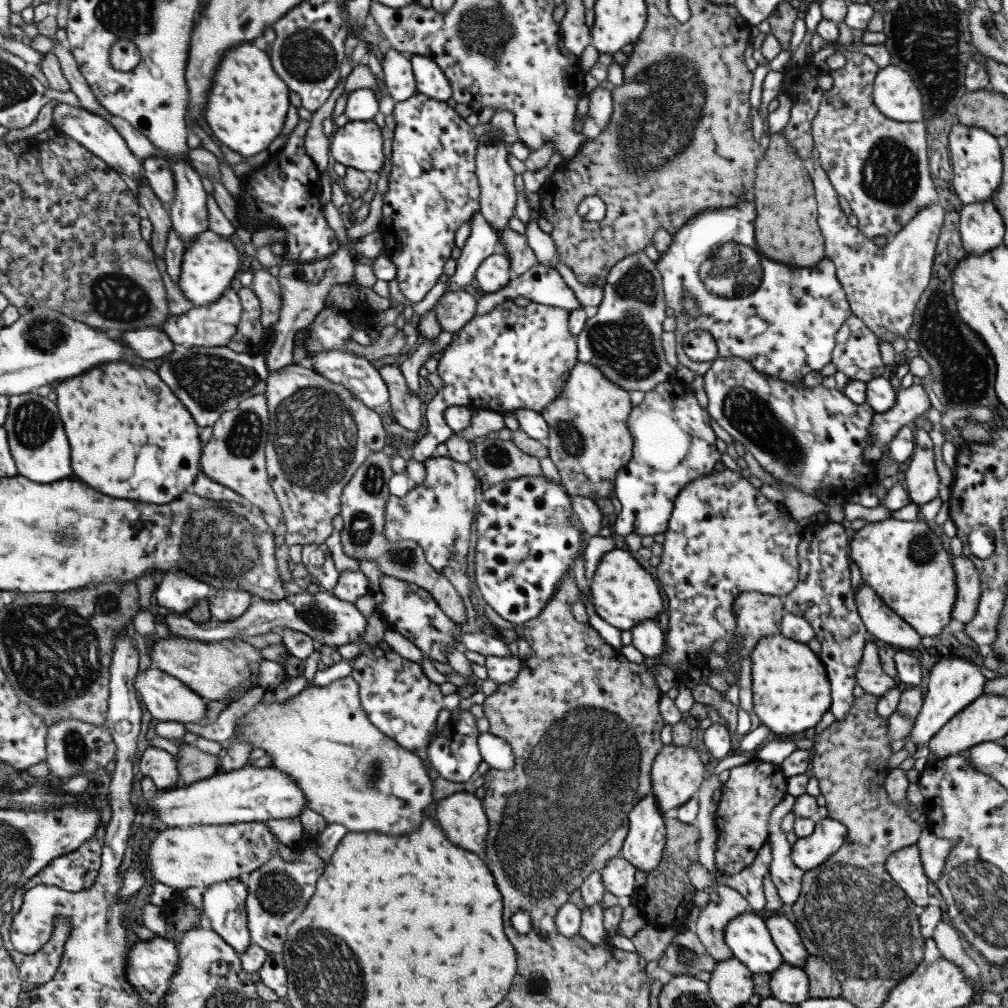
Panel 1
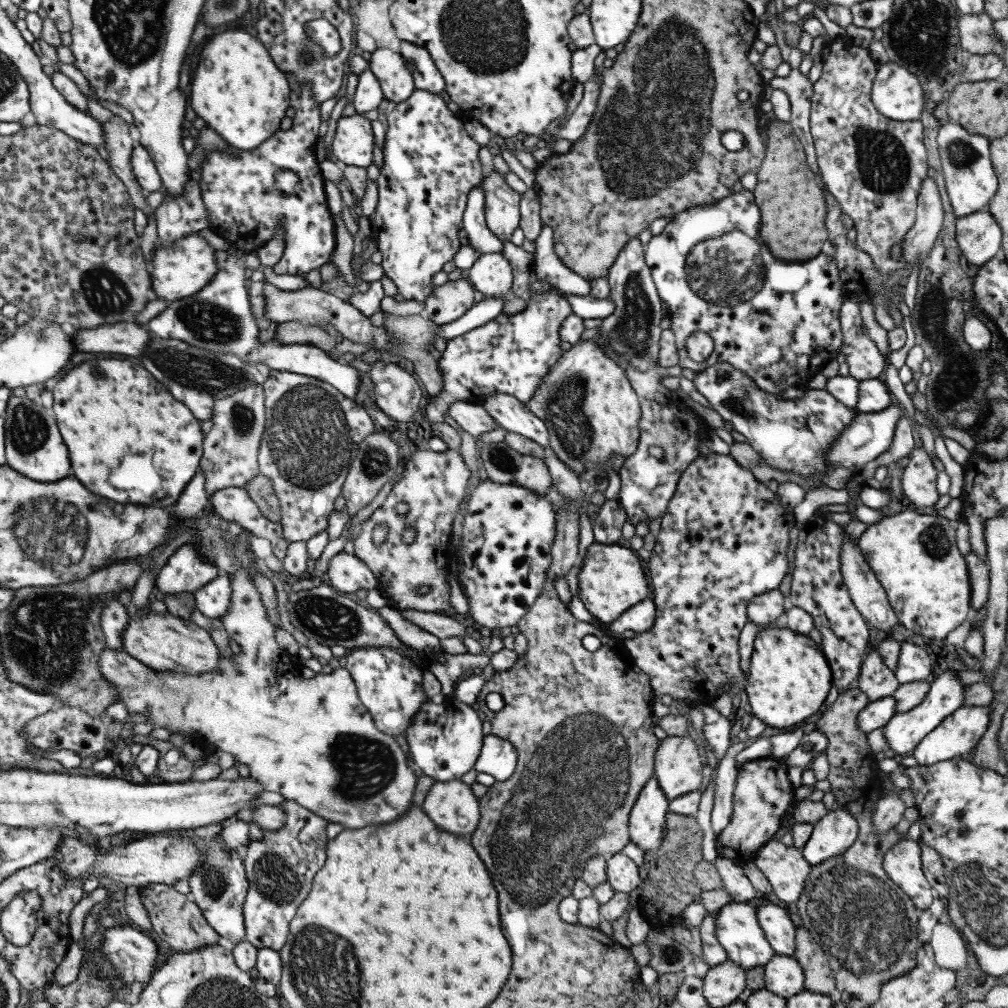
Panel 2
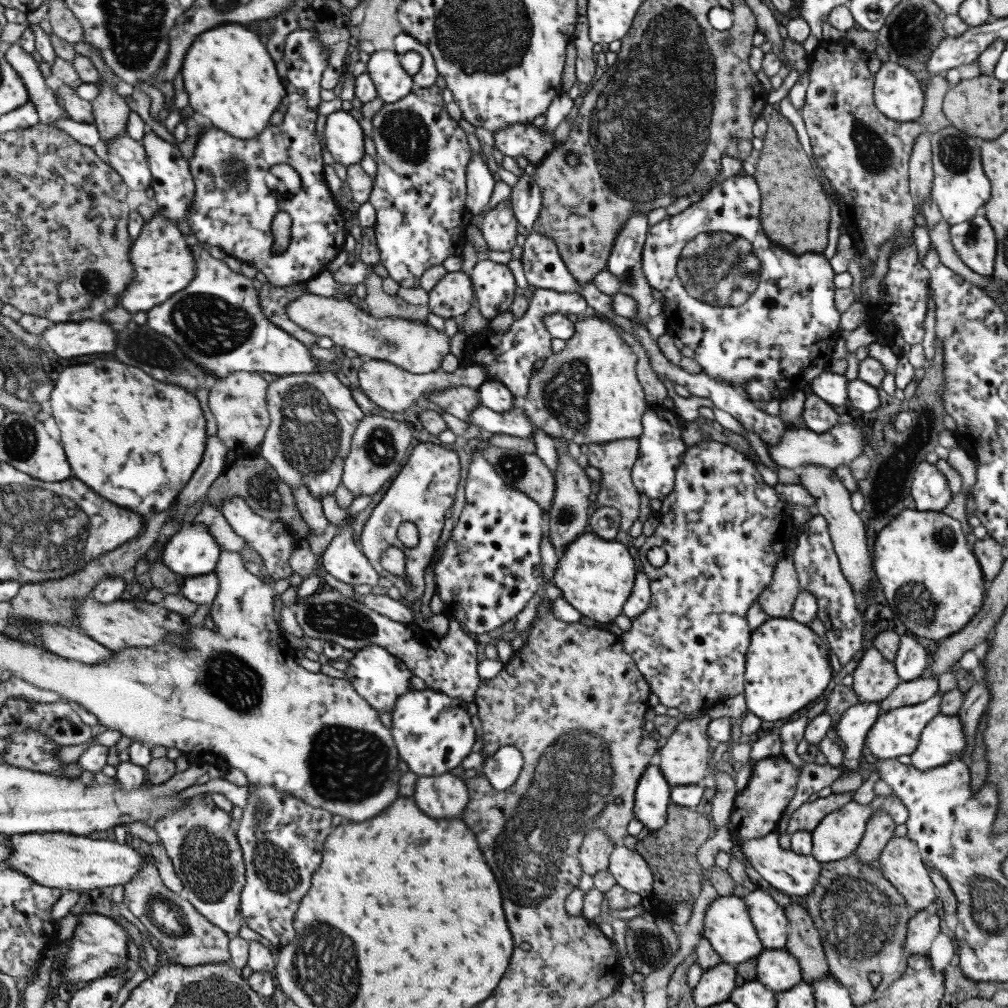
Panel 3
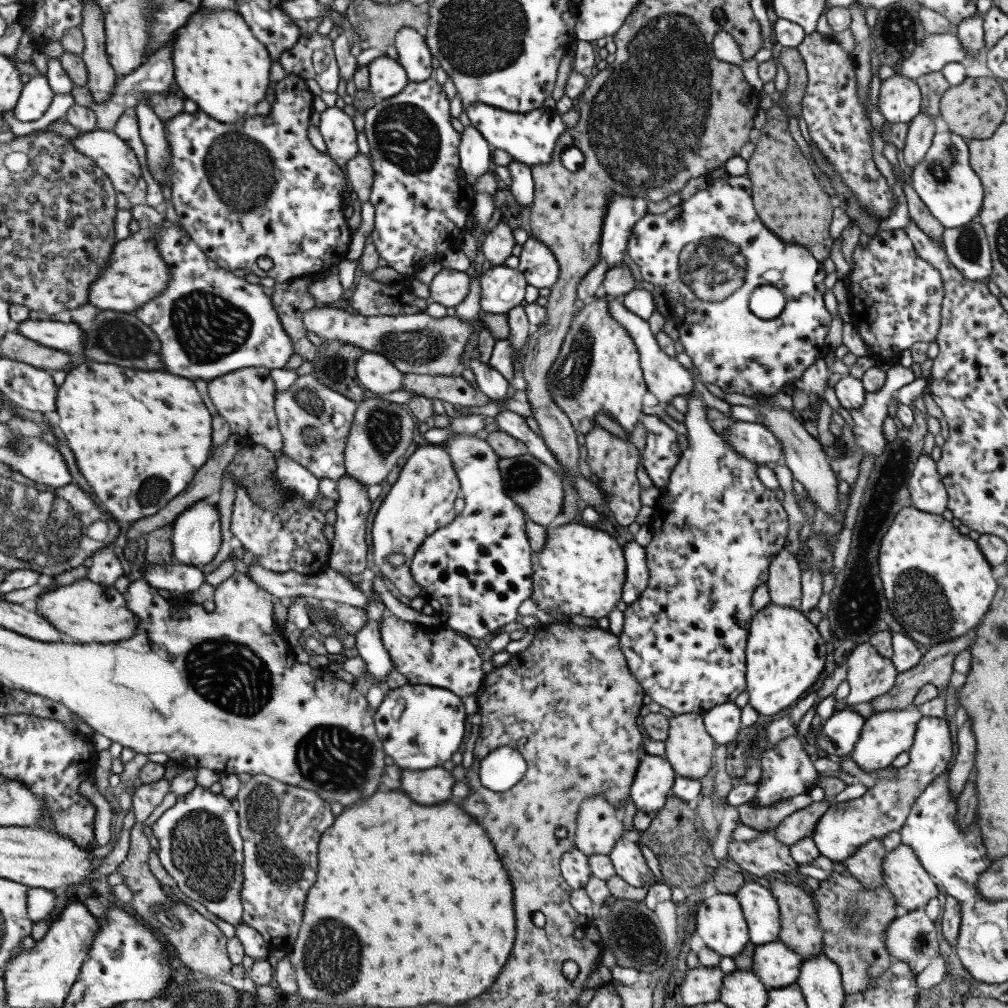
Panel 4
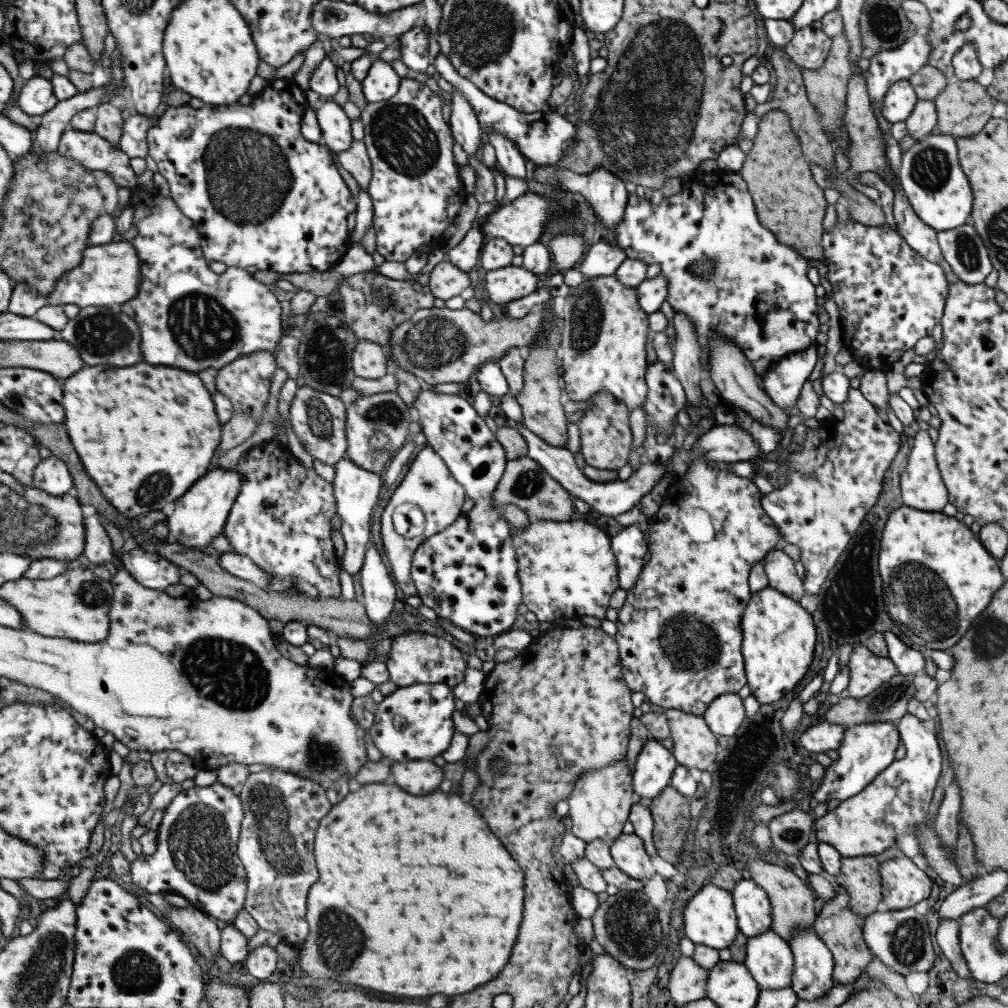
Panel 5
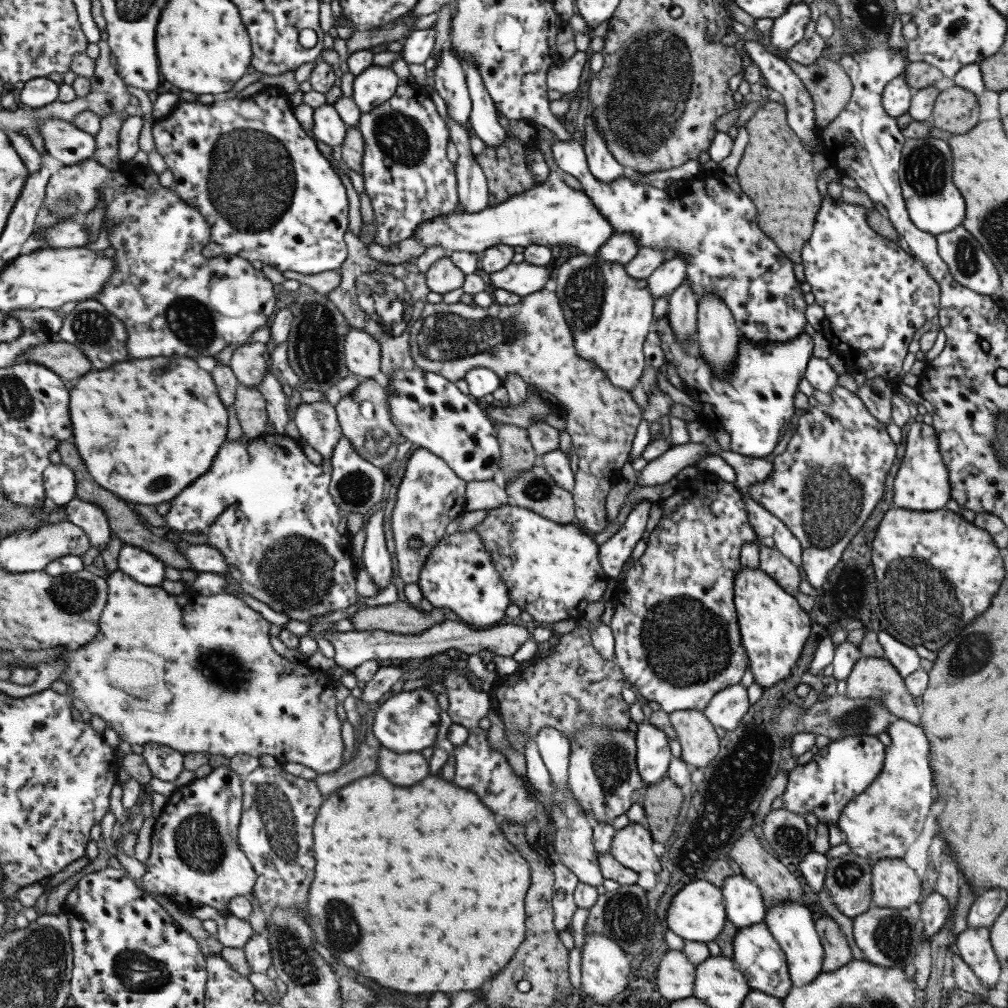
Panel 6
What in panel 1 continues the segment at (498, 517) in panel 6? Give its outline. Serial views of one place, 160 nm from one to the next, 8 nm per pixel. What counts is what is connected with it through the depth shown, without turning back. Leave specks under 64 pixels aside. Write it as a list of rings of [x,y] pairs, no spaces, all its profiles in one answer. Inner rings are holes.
[[[613,549],[605,552],[588,581],[593,598],[594,612],[609,626],[625,631],[641,624],[643,620],[657,621],[663,600],[653,578],[631,557],[625,549]]]

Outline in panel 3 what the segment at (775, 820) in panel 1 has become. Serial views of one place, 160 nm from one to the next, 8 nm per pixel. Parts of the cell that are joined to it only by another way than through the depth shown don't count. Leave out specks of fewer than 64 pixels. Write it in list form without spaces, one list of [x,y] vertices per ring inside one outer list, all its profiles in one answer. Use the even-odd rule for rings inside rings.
[[[775,830],[767,836],[741,841],[740,850],[750,866],[760,874],[761,885],[768,885],[787,896],[806,895],[817,882],[821,865],[810,854],[799,855],[790,849],[781,850],[778,845],[778,832]]]

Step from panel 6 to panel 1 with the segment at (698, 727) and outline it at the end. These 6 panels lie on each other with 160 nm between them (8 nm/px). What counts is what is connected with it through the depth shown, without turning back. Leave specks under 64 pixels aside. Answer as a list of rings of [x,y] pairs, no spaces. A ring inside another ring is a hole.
[[[672,742],[662,745],[654,756],[650,768],[650,793],[655,797],[661,814],[665,811],[673,811],[680,804],[696,796],[703,780],[703,766],[704,763],[700,760],[695,748],[674,745]]]

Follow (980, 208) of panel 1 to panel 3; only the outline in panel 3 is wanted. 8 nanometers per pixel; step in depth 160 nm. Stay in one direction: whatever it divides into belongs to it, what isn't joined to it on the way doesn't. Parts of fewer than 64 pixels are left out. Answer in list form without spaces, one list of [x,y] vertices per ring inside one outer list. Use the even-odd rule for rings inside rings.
[[[973,216],[949,229],[949,240],[969,272],[989,276],[993,272],[995,240],[984,216]]]

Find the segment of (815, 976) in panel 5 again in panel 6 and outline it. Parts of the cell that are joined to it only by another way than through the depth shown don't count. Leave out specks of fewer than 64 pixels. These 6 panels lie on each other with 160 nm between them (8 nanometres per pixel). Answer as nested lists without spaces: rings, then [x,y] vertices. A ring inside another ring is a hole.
[[[795,901],[773,903],[765,908],[762,922],[783,951],[790,981],[795,986],[803,986],[814,979],[822,970],[823,949],[814,929],[813,918],[807,907]]]

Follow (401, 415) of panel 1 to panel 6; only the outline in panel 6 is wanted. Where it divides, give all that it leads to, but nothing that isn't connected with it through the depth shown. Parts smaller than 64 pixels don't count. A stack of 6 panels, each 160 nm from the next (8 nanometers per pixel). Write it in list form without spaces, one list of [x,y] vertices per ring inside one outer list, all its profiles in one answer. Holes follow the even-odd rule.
[[[349,327],[343,341],[343,359],[349,374],[372,379],[380,371],[380,346],[364,330]]]

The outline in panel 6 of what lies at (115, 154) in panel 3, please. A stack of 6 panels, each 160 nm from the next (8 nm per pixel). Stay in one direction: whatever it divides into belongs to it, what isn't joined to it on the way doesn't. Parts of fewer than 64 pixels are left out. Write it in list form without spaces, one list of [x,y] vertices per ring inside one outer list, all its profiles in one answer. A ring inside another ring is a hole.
[[[45,120],[39,128],[45,149],[64,165],[91,160],[95,152],[95,140],[65,120]]]

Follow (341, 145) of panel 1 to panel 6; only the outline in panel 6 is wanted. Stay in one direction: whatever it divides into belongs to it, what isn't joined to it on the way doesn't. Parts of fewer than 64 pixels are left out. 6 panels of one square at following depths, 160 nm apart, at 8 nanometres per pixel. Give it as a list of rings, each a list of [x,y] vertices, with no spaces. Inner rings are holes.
[[[327,103],[313,108],[313,127],[310,135],[313,140],[322,142],[329,147],[337,147],[345,138],[347,126],[339,119],[333,106]]]

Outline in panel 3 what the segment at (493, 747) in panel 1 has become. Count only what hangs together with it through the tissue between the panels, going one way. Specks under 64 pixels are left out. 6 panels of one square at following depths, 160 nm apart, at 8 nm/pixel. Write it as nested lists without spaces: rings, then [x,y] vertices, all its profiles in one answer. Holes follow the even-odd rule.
[[[509,745],[500,746],[489,756],[482,756],[478,751],[472,750],[460,762],[464,770],[475,769],[481,772],[482,778],[494,790],[509,788],[517,780],[522,764],[522,754]]]

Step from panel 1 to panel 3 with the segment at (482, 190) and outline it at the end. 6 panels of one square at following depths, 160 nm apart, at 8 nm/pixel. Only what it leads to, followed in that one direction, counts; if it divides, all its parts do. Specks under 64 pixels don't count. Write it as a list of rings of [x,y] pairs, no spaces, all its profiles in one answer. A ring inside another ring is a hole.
[[[508,199],[495,204],[495,207],[484,211],[478,228],[485,240],[487,249],[507,252],[515,245],[515,226],[518,224]]]

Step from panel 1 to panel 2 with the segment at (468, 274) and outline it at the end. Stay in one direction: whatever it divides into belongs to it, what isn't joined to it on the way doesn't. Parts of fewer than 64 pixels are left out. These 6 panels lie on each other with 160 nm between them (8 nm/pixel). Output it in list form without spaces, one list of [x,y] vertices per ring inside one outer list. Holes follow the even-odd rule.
[[[475,185],[466,198],[461,229],[465,231],[468,245],[481,254],[501,252],[502,242],[488,231],[484,220],[484,190]]]

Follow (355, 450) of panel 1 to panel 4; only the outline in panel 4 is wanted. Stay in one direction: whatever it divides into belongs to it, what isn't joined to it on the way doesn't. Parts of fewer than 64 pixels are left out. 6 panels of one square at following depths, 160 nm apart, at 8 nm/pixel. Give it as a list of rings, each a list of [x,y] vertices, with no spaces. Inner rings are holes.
[[[312,374],[297,377],[285,391],[276,391],[274,394],[274,413],[277,419],[279,432],[282,436],[281,455],[288,456],[297,464],[306,468],[318,480],[323,477],[337,481],[345,475],[344,448],[346,438],[353,420],[356,402],[341,396],[338,392],[323,386]]]

